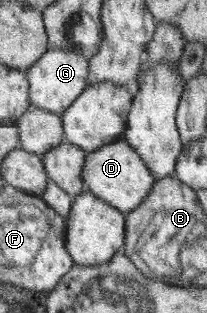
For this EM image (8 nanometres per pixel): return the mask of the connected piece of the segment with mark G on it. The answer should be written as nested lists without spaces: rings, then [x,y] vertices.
[[[50,48],[41,60],[29,68],[27,75],[30,81],[32,103],[62,117],[67,108],[75,103],[75,100],[82,95],[89,85],[90,59],[83,53],[57,51]]]

